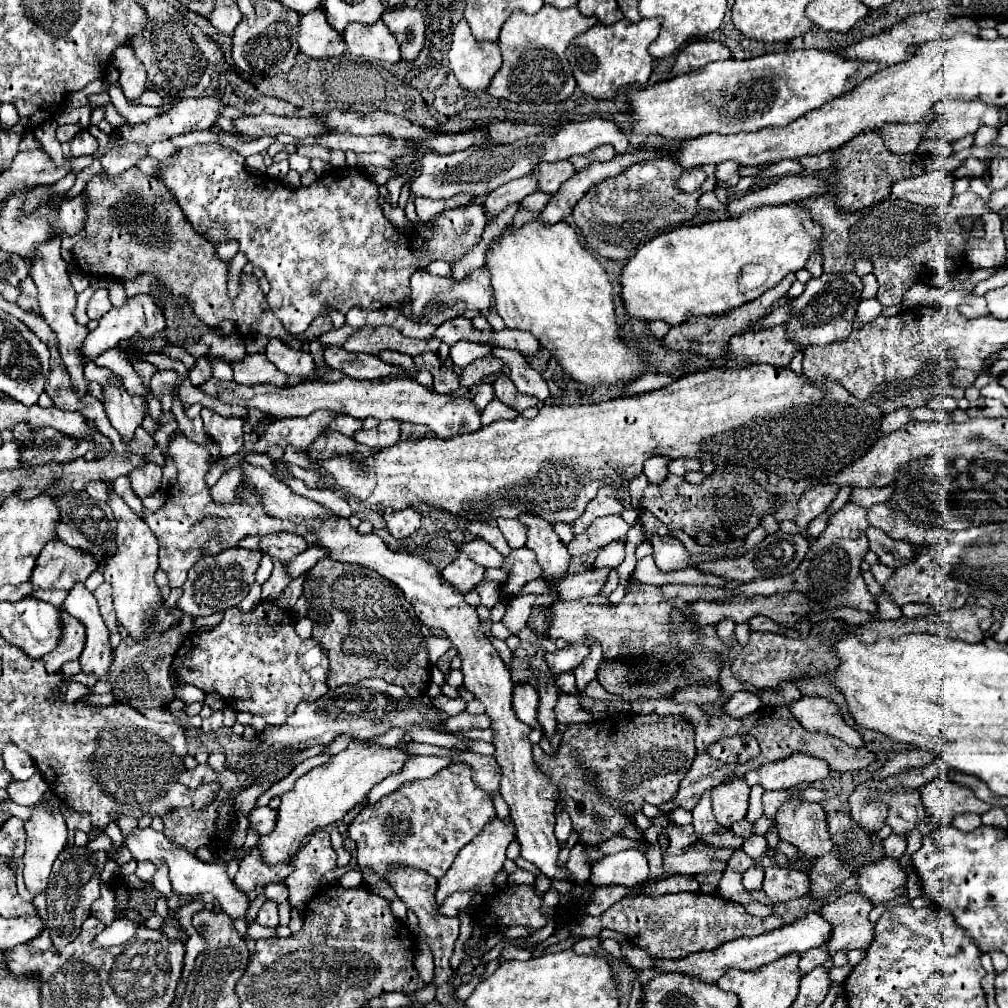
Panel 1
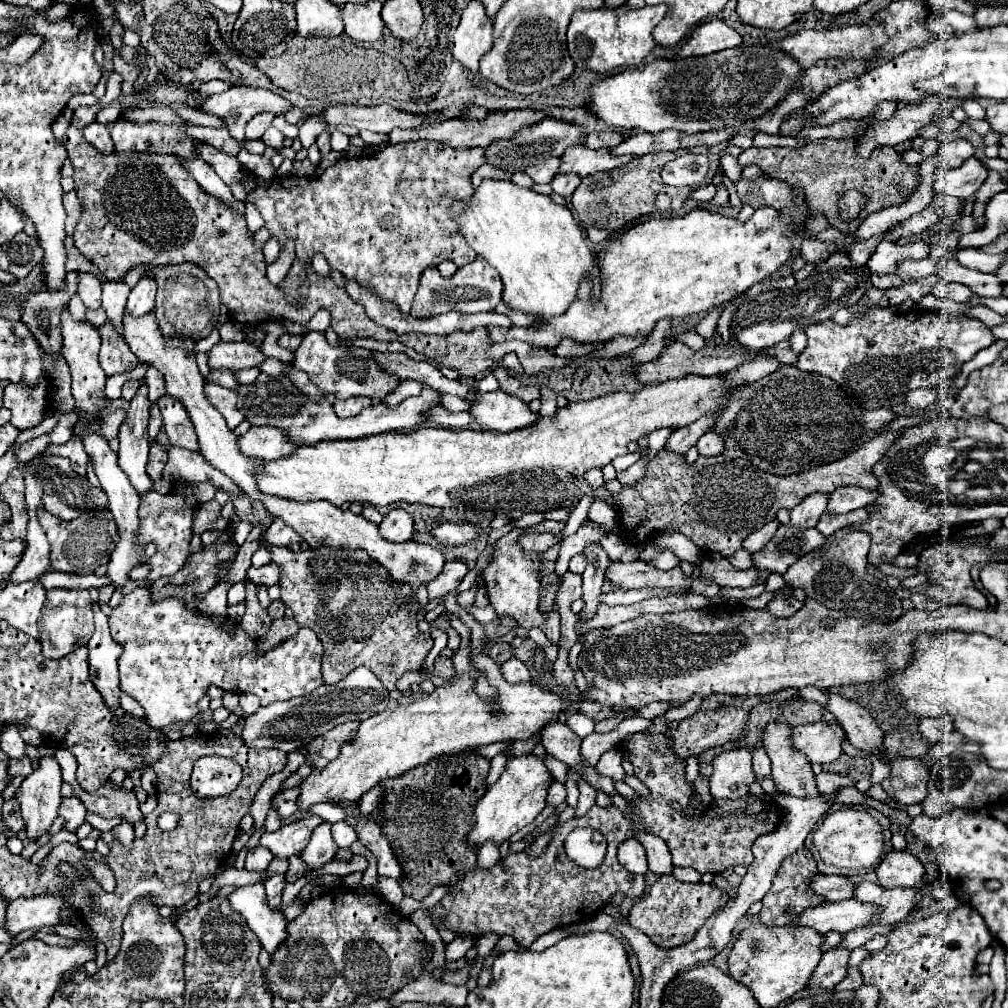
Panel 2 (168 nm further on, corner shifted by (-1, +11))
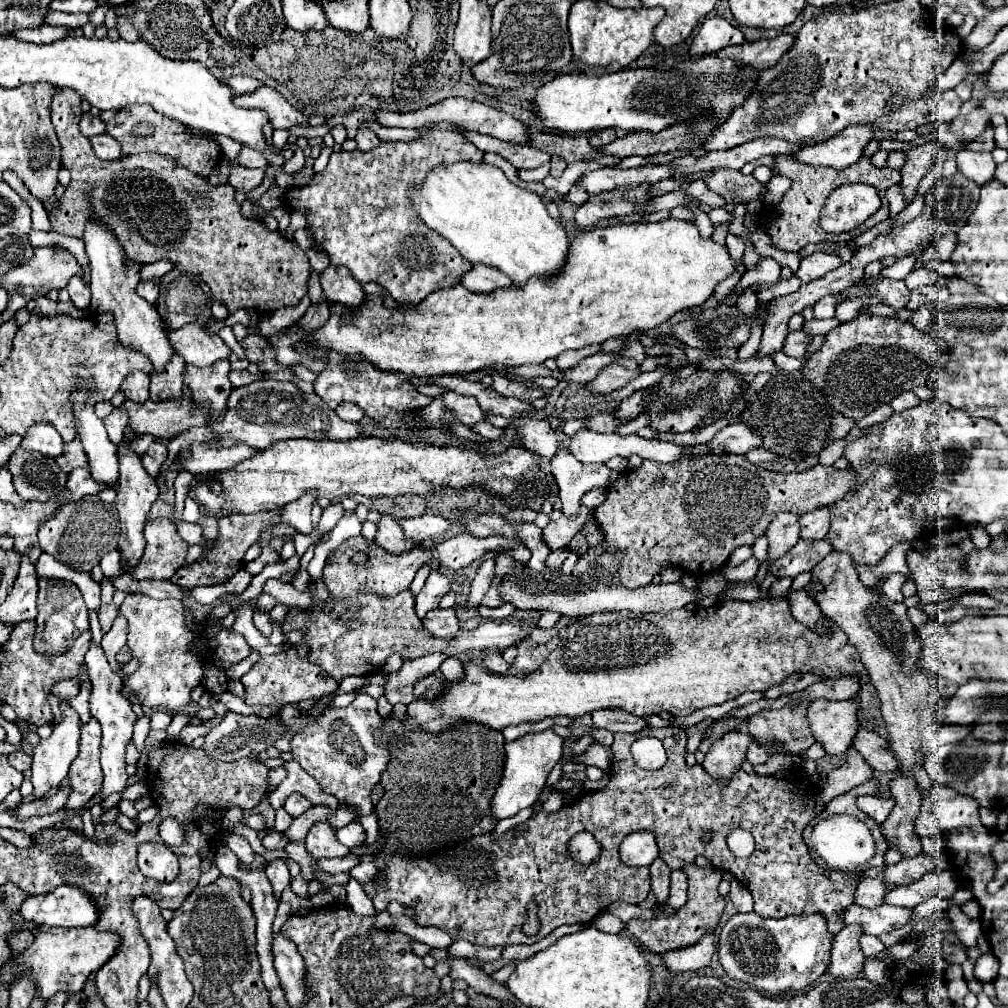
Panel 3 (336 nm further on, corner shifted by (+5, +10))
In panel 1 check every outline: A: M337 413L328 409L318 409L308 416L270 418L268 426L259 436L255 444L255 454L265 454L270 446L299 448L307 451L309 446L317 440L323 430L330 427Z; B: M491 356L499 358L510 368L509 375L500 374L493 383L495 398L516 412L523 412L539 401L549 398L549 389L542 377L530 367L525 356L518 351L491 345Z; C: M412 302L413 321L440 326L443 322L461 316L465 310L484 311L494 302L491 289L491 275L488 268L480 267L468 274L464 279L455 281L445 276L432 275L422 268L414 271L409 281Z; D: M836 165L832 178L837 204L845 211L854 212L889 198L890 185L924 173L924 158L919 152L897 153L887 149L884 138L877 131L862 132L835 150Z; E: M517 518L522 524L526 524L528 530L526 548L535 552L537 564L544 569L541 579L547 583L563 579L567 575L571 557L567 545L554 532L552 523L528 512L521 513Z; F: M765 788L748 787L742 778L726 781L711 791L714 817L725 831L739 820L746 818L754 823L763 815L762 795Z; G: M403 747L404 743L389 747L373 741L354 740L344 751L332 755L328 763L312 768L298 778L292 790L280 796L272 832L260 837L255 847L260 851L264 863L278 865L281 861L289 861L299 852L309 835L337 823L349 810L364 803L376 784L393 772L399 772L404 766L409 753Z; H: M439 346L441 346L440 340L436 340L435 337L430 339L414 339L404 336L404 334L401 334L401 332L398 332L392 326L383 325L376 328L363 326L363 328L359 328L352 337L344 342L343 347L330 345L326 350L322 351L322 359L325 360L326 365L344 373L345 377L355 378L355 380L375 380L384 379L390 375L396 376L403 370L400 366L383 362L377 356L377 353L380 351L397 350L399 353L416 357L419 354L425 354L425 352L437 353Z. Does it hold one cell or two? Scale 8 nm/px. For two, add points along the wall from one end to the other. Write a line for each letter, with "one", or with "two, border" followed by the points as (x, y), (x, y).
A: one
B: two, border (509, 375), (509, 379), (517, 389), (525, 394), (534, 395), (539, 400)
C: one
D: one
E: one
F: two, border (751, 787), (748, 802), (745, 817)
G: one
H: two, border (343, 346), (348, 351), (365, 351), (376, 355)

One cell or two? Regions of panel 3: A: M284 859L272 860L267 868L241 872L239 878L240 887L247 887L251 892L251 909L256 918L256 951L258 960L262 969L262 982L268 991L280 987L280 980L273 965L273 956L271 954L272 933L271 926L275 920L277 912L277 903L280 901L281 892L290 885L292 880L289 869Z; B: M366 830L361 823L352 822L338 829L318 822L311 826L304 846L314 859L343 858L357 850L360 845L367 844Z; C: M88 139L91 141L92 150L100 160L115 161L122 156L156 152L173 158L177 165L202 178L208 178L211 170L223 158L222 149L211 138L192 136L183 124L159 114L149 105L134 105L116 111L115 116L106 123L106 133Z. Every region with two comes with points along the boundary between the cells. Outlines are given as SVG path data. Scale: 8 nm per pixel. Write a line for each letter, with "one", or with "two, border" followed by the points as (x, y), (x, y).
A: two, border (264, 869), (266, 878), (271, 886), (272, 896), (277, 901)
B: two, border (336, 829), (334, 837), (352, 850)
C: two, border (105, 133), (108, 133), (120, 145), (120, 151), (123, 155)

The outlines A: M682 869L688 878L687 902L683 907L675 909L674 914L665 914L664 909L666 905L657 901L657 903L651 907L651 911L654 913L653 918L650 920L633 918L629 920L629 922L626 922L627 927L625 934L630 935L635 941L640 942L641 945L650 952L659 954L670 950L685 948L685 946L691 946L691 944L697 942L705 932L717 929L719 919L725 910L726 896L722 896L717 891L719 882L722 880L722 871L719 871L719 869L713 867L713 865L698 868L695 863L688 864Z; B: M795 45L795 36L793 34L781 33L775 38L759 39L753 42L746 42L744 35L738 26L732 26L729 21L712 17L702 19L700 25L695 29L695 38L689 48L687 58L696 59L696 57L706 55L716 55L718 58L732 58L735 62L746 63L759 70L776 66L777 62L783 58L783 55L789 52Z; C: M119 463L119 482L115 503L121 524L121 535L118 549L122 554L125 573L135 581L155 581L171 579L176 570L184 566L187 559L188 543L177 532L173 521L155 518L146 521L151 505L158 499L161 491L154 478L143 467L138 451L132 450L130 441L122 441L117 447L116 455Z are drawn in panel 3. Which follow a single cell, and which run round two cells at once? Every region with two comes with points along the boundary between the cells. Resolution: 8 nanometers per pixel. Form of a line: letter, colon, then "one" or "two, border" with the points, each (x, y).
A: one
B: two, border (745, 42), (724, 47), (715, 54)
C: two, border (146, 521), (143, 526), (144, 542), (142, 553), (134, 563), (129, 563), (122, 557)

